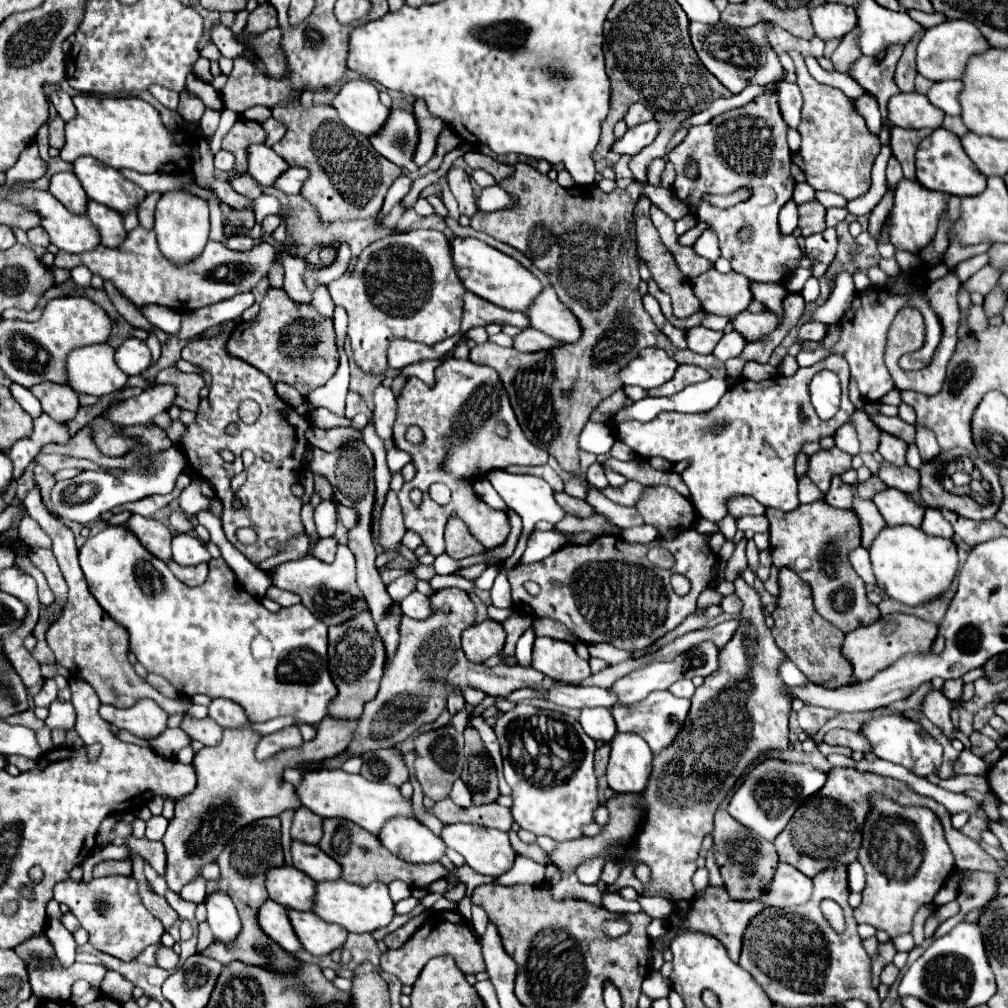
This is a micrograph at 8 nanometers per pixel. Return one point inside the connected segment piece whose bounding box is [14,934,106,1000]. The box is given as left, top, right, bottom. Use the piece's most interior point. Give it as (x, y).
(50, 982)

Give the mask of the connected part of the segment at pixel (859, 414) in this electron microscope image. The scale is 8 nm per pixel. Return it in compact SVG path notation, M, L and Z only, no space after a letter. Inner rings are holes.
M856 410L852 414L856 428L858 428L858 438L860 438L860 452L876 452L880 444L882 430L868 418L864 410Z

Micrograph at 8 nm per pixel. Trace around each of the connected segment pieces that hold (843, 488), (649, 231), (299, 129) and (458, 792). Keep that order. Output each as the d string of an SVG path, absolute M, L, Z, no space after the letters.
M835 475L831 480L830 489L825 495L825 500L835 508L850 508L854 498L854 486L844 484L839 475Z
M642 196L638 200L636 208L634 208L634 224L636 224L636 234L638 234L638 254L640 254L642 260L646 260L646 264L650 268L650 274L652 274L654 282L660 286L660 290L666 292L672 298L672 312L674 312L674 316L676 318L688 318L694 312L702 312L702 304L700 304L698 296L694 294L690 280L680 272L672 252L668 252L668 248L662 244L660 234L656 232L652 220L650 220L650 214L648 214L650 206L652 206L652 202L648 200L648 196Z
M296 100L296 104L278 104L276 108L272 108L272 118L276 118L278 122L282 122L286 126L284 138L280 142L276 142L272 148L280 156L284 156L284 160L288 160L290 166L300 166L310 172L310 176L306 178L306 182L300 190L300 196L318 210L322 220L366 220L380 212L388 188L400 176L400 168L396 164L392 164L390 160L386 160L384 156L380 156L372 148L372 144L366 136L360 136L360 134L352 132L350 128L344 128L342 120L338 118L336 108L312 106L306 110Z
M456 780L456 782L454 782L454 788L452 788L452 792L450 792L450 798L452 798L454 804L458 804L458 806L464 806L464 808L472 806L472 794L468 792L468 786L466 786L462 780Z

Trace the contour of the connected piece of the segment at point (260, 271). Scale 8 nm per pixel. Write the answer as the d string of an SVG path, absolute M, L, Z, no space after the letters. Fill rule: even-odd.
M142 226L128 232L124 244L120 248L98 246L86 254L68 254L58 252L54 258L54 266L72 270L74 266L84 264L92 274L98 274L104 282L112 282L122 296L134 296L136 306L144 304L160 304L168 308L204 308L208 304L216 304L220 300L232 298L240 292L250 292L262 278L268 276L272 262L278 258L278 250L270 242L260 242L244 252L234 252L226 248L222 242L208 242L202 256L184 268L176 268L164 260L162 252L156 244L156 232L146 230Z

